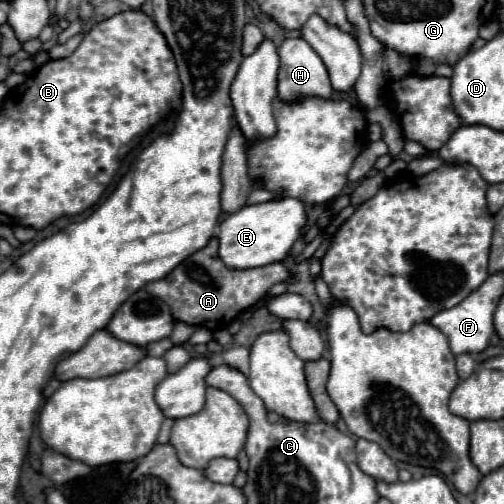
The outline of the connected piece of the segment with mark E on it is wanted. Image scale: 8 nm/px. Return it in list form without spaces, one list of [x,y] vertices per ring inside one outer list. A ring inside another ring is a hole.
[[[283,197],[277,201],[245,205],[237,213],[231,213],[221,223],[219,257],[231,269],[251,269],[283,261],[289,255],[293,243],[301,237],[305,225],[307,225],[307,205],[301,199]]]

